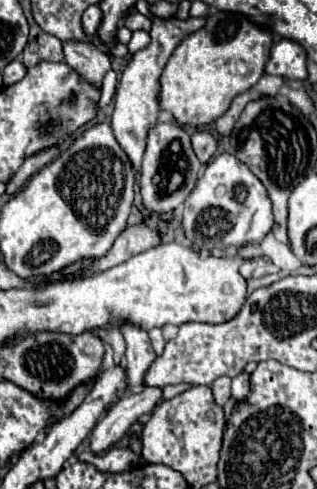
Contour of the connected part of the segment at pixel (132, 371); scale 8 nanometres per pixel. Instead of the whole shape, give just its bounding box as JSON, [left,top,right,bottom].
[121,325,155,393]

